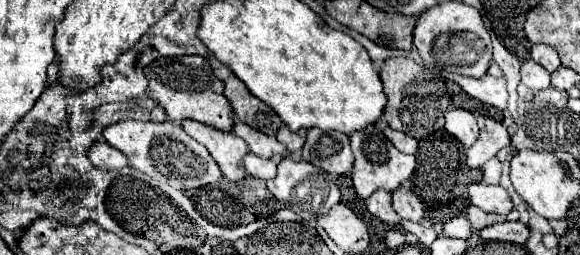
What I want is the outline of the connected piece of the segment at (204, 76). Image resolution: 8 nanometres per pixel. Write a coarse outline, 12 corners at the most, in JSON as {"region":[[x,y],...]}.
{"region":[[200,55],[144,69],[170,121],[232,131],[222,81]]}

